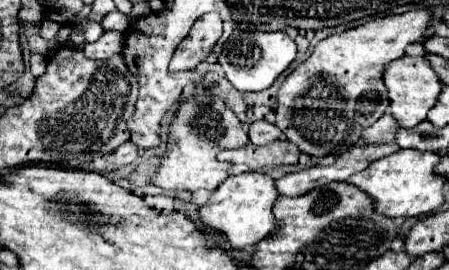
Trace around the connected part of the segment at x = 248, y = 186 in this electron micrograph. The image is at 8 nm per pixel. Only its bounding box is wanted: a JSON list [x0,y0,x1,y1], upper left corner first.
[199,172,279,248]

